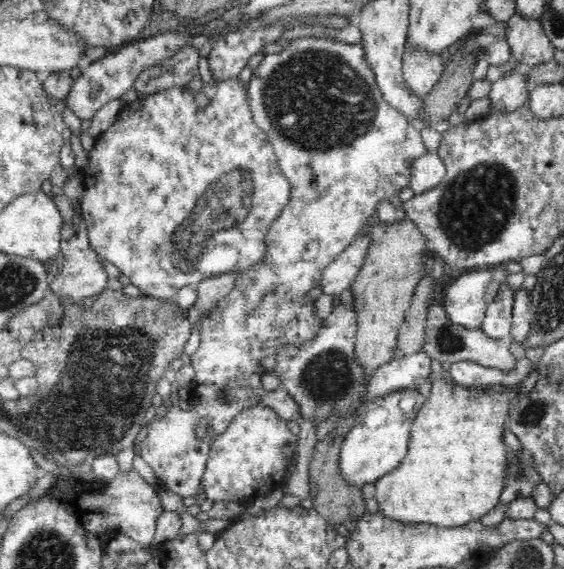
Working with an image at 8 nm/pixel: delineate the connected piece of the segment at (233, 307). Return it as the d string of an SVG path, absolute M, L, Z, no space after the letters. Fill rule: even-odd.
M312 36L294 39L288 45L285 45L282 51L259 58L259 64L253 71L253 75L248 84L248 92L250 92L250 108L252 108L254 121L268 134L268 138L270 138L270 142L272 142L274 146L274 151L278 154L281 171L290 181L291 201L285 208L283 215L274 221L269 230L265 242L266 250L262 261L240 271L241 274L238 276L238 279L236 279L234 289L226 295L226 298L216 303L209 312L207 319L202 321L198 326L200 330L200 345L196 352L191 355L191 366L195 371L195 375L189 384L190 399L188 401L188 409L180 409L180 407L174 403L160 419L154 419L154 421L151 420L148 423L148 433L146 433L146 437L142 443L141 457L152 467L154 475L157 477L157 483L163 483L170 491L179 494L182 498L194 496L197 493L213 443L213 440L211 440L209 436L198 437L196 435L196 429L202 427L202 429L206 429L206 431L210 431L210 433L214 433L214 435L222 435L222 433L230 427L230 423L234 421L238 413L241 413L241 411L249 407L254 407L256 404L260 404L260 399L268 393L268 391L264 389L264 385L262 385L262 375L264 371L266 371L264 361L266 361L268 357L276 360L278 351L282 351L286 345L304 347L304 345L312 343L312 341L318 337L320 329L324 326L325 319L321 319L319 315L317 315L317 299L310 297L310 291L322 285L322 273L324 269L354 242L358 233L360 233L360 231L364 229L364 225L368 223L368 219L372 219L372 217L377 215L379 204L392 199L392 197L396 197L397 192L398 195L400 195L402 189L411 187L413 163L416 162L416 159L424 157L426 153L430 153L430 149L426 147L426 143L424 143L424 139L422 139L420 130L412 126L409 119L402 114L402 112L394 109L394 107L384 99L382 90L380 90L378 82L376 81L374 68L370 66L370 62L368 62L368 58L366 58L366 50L364 50L364 46L362 46L361 43L349 44L324 38L314 38Z

